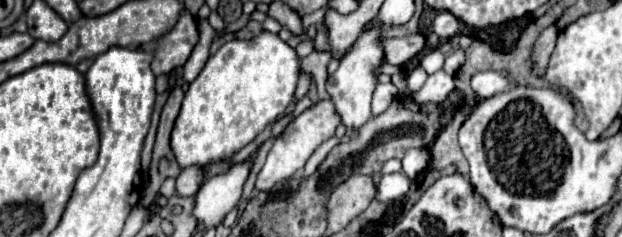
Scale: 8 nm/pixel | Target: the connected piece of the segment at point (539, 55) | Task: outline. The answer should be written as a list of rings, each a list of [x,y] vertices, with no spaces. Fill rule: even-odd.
[[[548,26],[534,44],[534,52],[532,52],[532,60],[536,60],[534,72],[540,74],[540,76],[544,74],[544,70],[548,66],[548,60],[550,60],[550,54],[552,54],[552,50],[556,46],[556,36],[558,36],[558,28]]]

